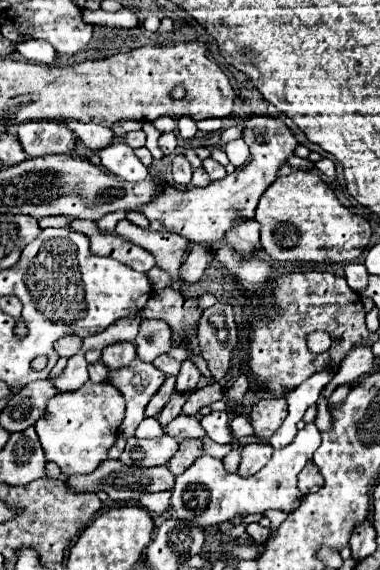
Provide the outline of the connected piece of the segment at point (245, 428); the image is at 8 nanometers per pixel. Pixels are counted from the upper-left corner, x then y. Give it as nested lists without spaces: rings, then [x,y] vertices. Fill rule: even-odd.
[[[237,415],[233,421],[231,421],[231,435],[237,439],[237,437],[243,437],[243,435],[253,435],[253,427],[249,423],[247,417],[243,415]]]

